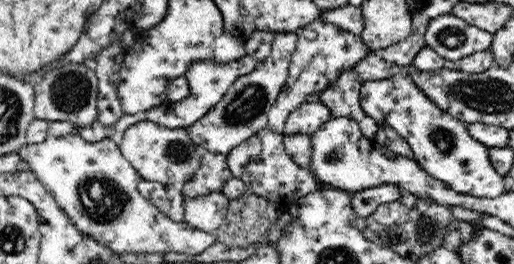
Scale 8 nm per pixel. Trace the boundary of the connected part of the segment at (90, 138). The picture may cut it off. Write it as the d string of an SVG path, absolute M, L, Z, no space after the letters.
M244 55L239 59L230 59L229 62L219 62L209 57L208 59L194 59L189 63L185 77L188 79L189 94L180 102L165 102L162 106L156 106L152 110L141 111L138 114L122 114L122 118L109 128L104 127L98 121L88 126L79 127L79 134L86 142L98 142L106 139L112 132L124 132L129 126L140 121L152 121L167 126L169 129L188 129L198 122L211 108L214 108L220 99L228 92L228 89L238 78L250 74L259 63L257 58Z

